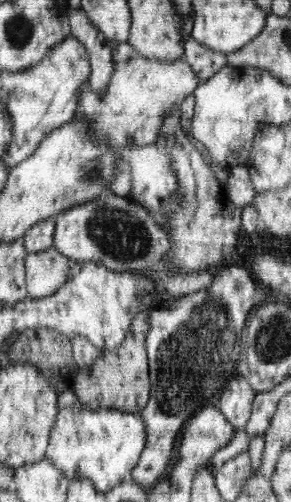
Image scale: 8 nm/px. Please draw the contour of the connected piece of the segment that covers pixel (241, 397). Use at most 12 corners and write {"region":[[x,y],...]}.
{"region":[[242,378],[227,382],[219,411],[235,429],[249,421],[256,392]]}

